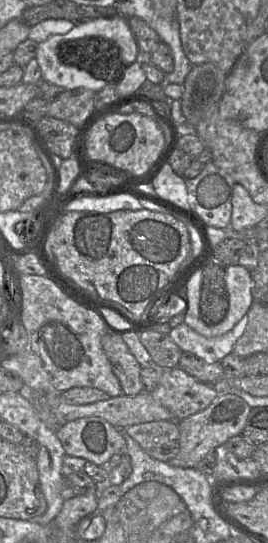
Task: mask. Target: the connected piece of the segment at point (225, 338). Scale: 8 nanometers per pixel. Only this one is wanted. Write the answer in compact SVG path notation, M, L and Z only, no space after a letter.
M247 314L229 332L205 337L183 322L173 328L169 336L182 352L191 352L208 363L221 362L226 355L233 352L234 345L244 333L246 325Z

